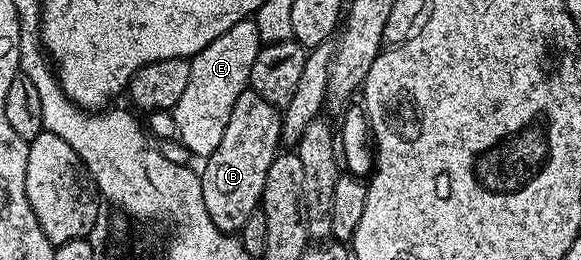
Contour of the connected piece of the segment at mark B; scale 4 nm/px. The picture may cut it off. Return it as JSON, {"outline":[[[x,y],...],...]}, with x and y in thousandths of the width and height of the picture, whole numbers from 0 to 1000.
{"outline":[[[429,338],[399,400],[399,446],[392,446],[392,492],[379,535],[379,569],[353,612],[348,692],[351,800],[379,877],[379,892],[408,904],[420,877],[427,831],[446,804],[454,738],[454,688],[472,596],[480,588],[485,546],[485,438],[480,412],[461,400],[439,346]]]}

